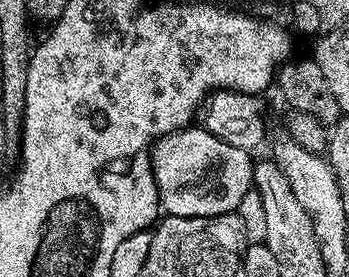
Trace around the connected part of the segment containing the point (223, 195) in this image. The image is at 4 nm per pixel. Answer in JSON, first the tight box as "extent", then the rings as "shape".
{"extent":[150,125,254,217],"shape":[[[202,125],[163,135],[150,148],[152,178],[158,185],[160,206],[178,217],[230,215],[254,187],[254,159],[238,145],[230,145]]]}

